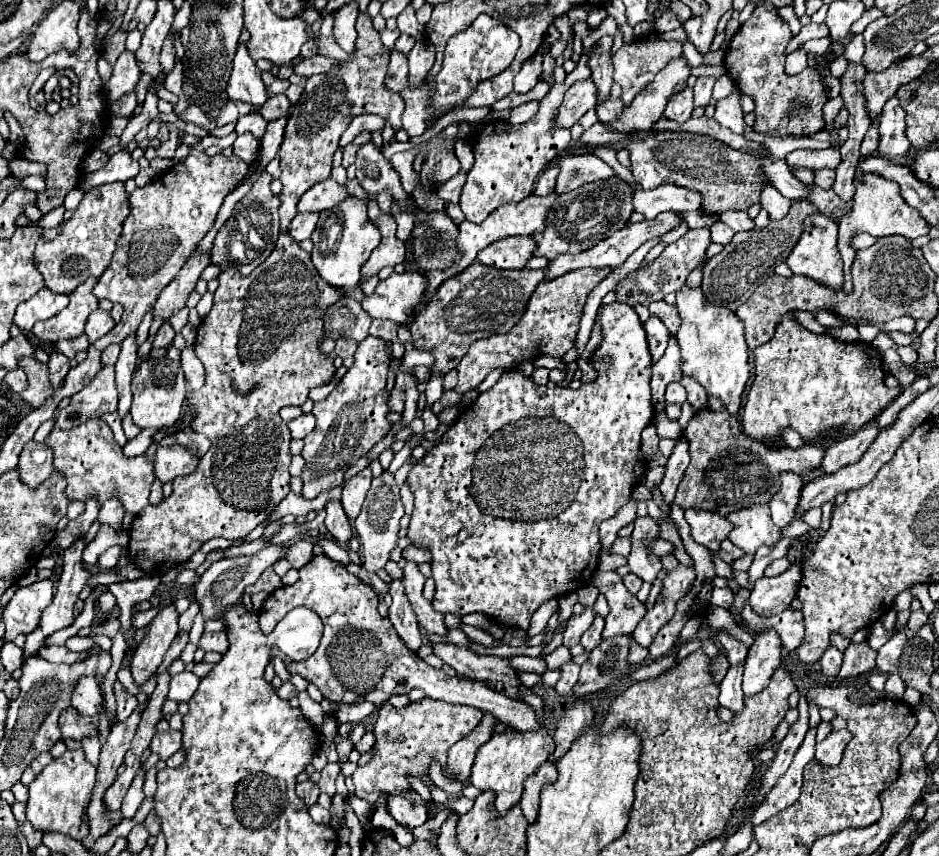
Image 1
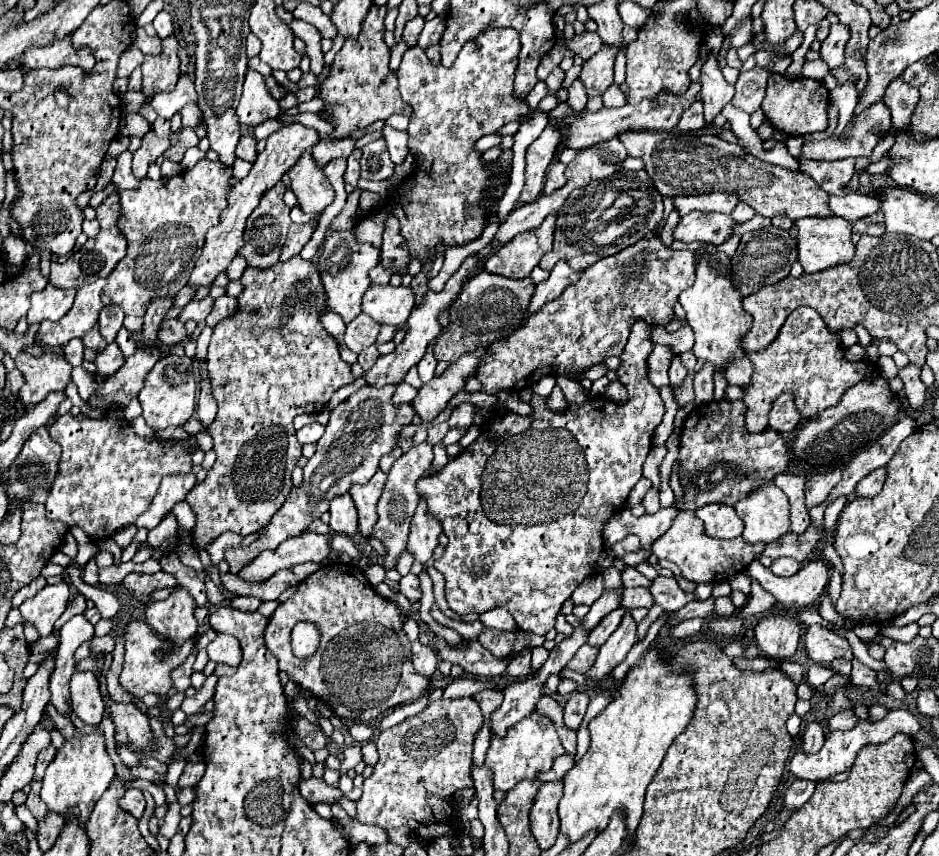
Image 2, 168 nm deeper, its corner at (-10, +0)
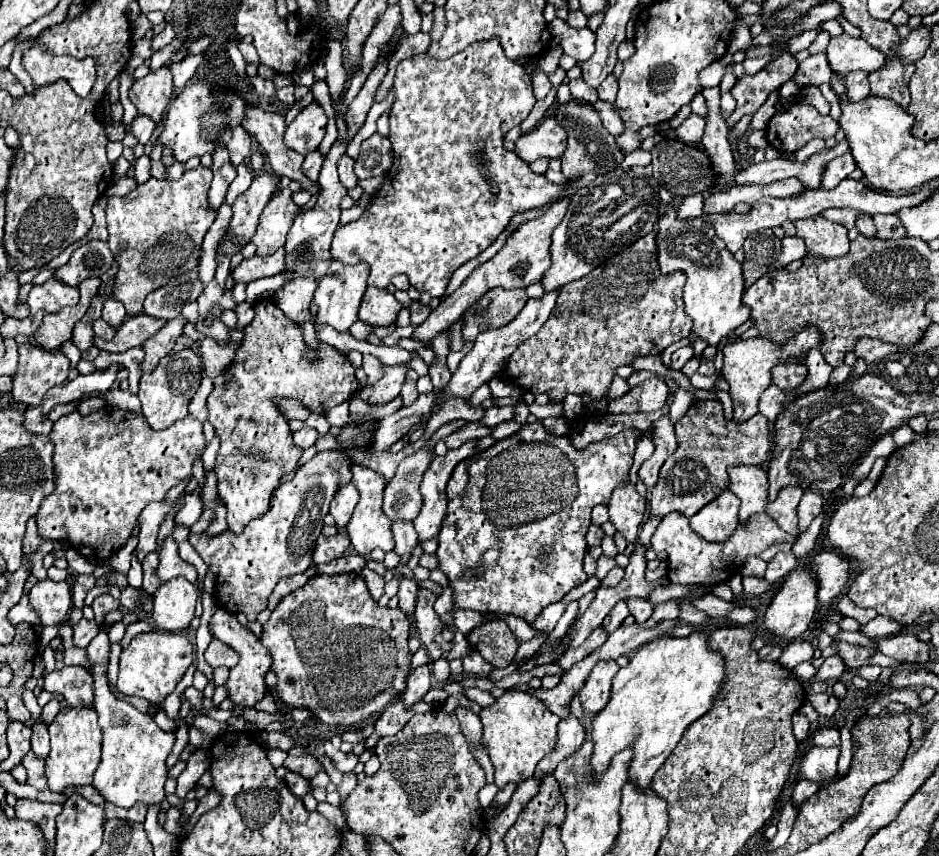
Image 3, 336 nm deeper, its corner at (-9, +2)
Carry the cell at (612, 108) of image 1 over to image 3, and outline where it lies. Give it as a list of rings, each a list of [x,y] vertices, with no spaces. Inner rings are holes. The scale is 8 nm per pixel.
[[[609,75],[599,87],[597,87],[597,93],[599,93],[599,99],[601,101],[609,101],[609,103],[615,103],[615,93],[617,93],[617,79],[613,75]]]

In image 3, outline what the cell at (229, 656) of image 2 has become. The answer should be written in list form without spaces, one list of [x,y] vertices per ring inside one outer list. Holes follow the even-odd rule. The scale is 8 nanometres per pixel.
[[[211,639],[207,651],[205,651],[205,659],[211,667],[233,667],[239,661],[239,655],[235,653],[235,649],[223,645],[223,641],[219,639]]]

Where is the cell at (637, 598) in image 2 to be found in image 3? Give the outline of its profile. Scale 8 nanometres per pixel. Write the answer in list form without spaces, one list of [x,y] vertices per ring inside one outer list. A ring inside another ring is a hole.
[[[633,597],[633,599],[627,599],[625,603],[627,603],[627,607],[629,607],[629,611],[631,611],[631,615],[635,617],[637,623],[645,623],[653,613],[653,605],[647,599]]]

